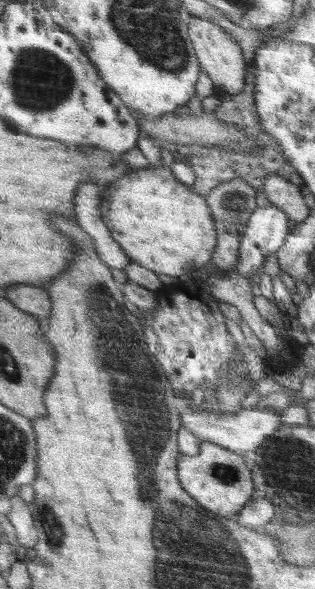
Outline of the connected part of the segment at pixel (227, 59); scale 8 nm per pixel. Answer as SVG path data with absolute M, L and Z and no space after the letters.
M186 17L189 26L189 36L193 40L195 53L198 55L199 62L202 63L203 72L211 78L215 86L215 95L227 93L231 95L240 94L245 88L245 60L243 52L237 46L237 42L231 35L221 30L221 27L212 24L209 20L199 17Z

